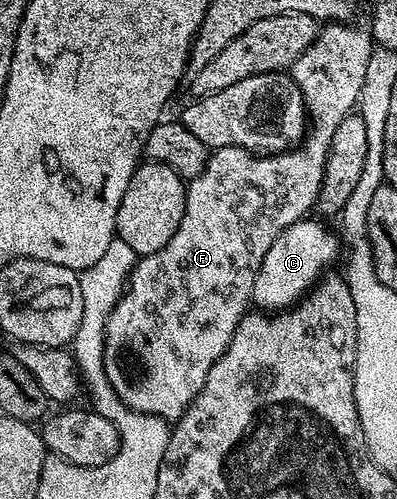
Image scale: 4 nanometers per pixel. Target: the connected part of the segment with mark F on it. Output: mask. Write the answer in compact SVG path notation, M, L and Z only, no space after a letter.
M349 22L326 23L318 31L317 39L314 40L313 45L291 65L291 75L299 86L301 97L304 98L308 115L311 117L311 127L308 129L303 143L287 152L265 155L246 152L244 148L216 149L210 155L203 174L188 181L185 190L185 213L179 222L179 230L175 230L171 242L167 242L167 246L163 246L163 250L138 259L137 267L129 276L129 283L121 301L113 308L113 313L110 314L109 322L105 327L105 359L103 364L105 377L111 381L117 390L117 399L121 400L130 412L142 412L145 416L159 416L166 422L180 420L181 415L189 408L189 403L203 390L211 366L215 366L217 359L227 351L229 344L233 341L233 335L237 333L239 322L250 307L253 283L257 277L257 271L261 268L263 258L267 258L267 250L271 250L275 238L279 238L281 232L287 231L297 220L306 219L307 214L314 211L317 195L321 192L321 183L325 177L325 163L329 157L329 147L335 138L339 122L343 122L343 118L350 115L358 107L361 99L361 87L367 74L367 62L375 47L374 41L366 29L364 32L363 29L352 28L351 25L352 23Z

